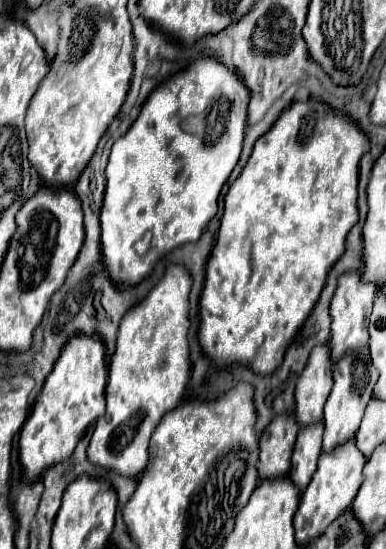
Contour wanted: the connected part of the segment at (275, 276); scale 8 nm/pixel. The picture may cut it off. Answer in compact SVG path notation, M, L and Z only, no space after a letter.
M310 98L306 102L290 104L280 114L276 124L256 140L256 146L254 146L254 152L252 152L248 164L244 166L240 176L230 184L230 190L224 198L224 216L222 216L222 224L220 224L212 254L206 264L206 282L204 282L204 288L200 294L198 340L200 340L202 352L206 354L206 358L214 366L220 368L220 366L230 366L230 364L242 364L242 366L252 368L258 374L272 374L282 364L288 344L292 342L296 332L302 328L302 324L310 316L314 304L318 302L318 296L326 284L326 276L328 276L330 268L340 258L340 254L344 254L344 250L346 250L346 234L358 222L358 208L356 208L358 164L360 164L360 158L366 154L366 150L368 150L368 136L348 116L338 116L328 104L314 100L314 98Z

